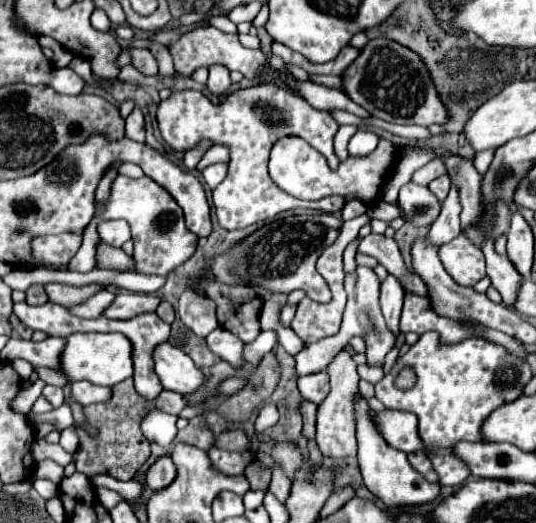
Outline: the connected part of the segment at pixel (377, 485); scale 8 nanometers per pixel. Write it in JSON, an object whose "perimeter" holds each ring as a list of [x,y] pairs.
{"perimeter":[[[358,395],[356,401],[356,439],[358,439],[358,463],[364,477],[366,487],[380,497],[386,507],[398,507],[398,505],[412,505],[412,503],[430,503],[438,497],[440,485],[426,481],[406,459],[406,453],[386,445],[384,437],[380,435],[378,423],[374,419],[372,409],[368,407],[368,401]]]}

